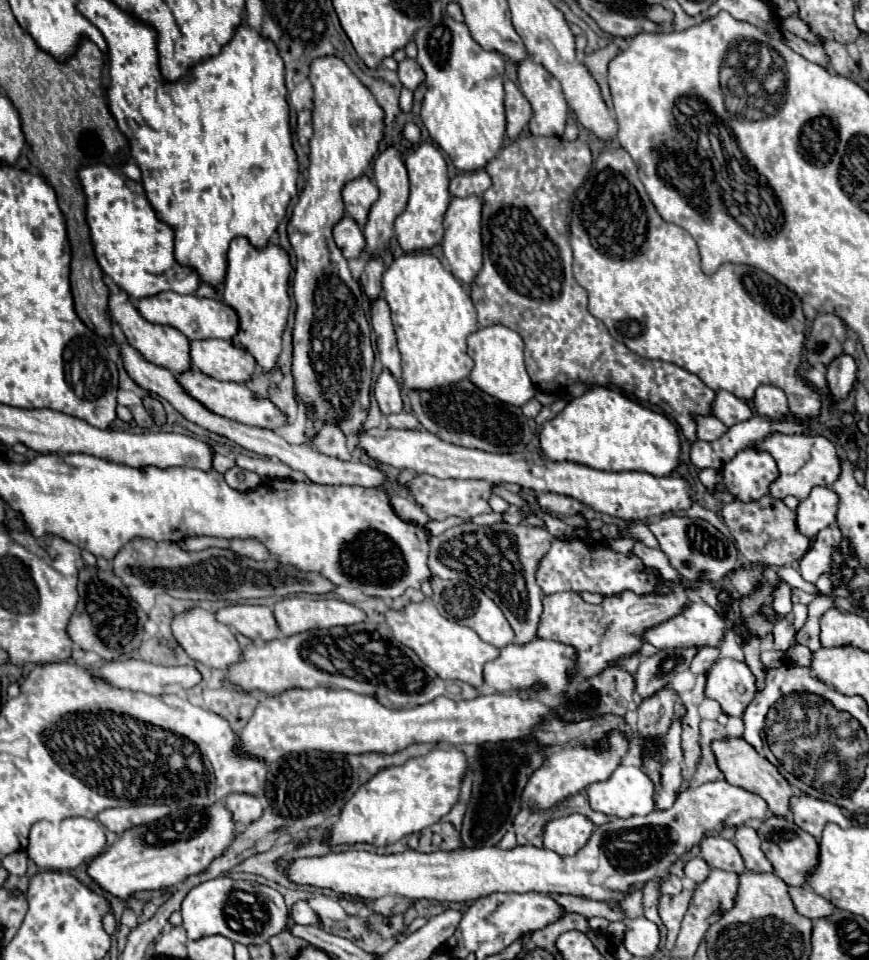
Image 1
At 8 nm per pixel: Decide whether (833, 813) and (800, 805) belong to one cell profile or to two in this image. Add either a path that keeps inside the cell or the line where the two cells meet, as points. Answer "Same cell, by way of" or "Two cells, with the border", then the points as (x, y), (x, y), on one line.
Same cell, by way of (830, 811)

